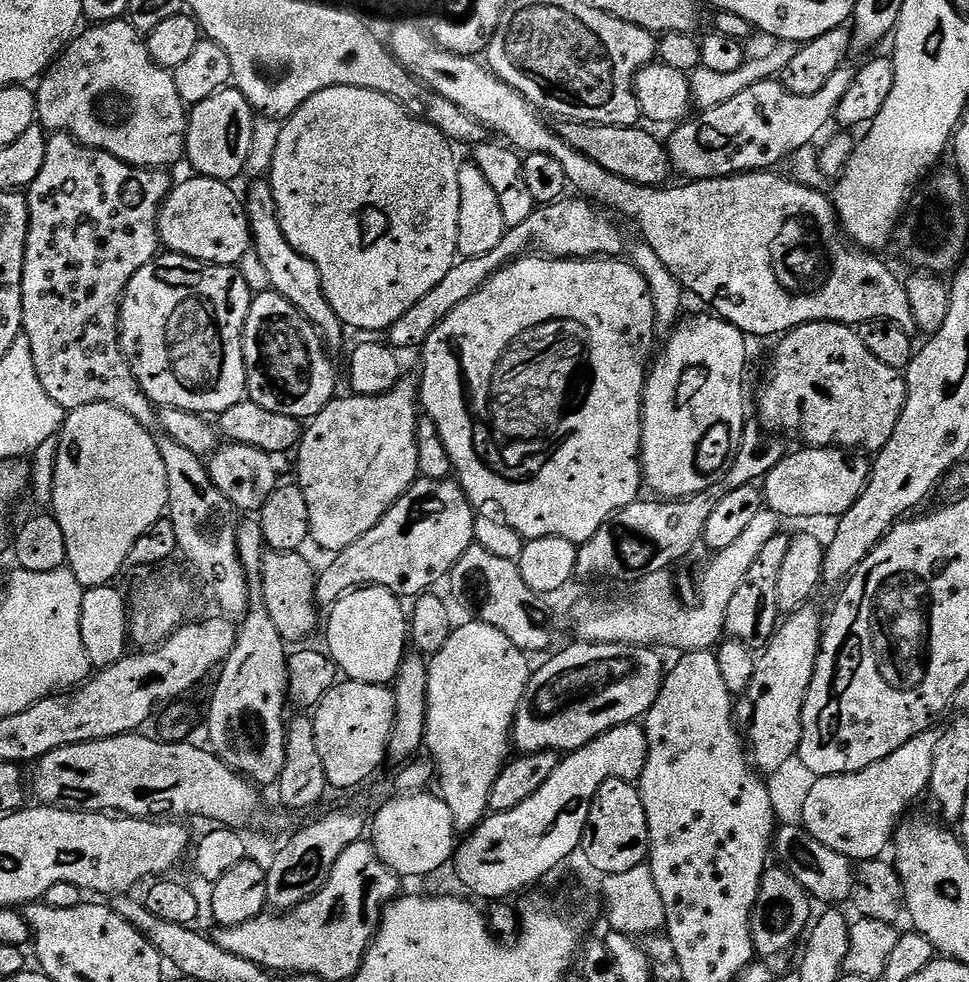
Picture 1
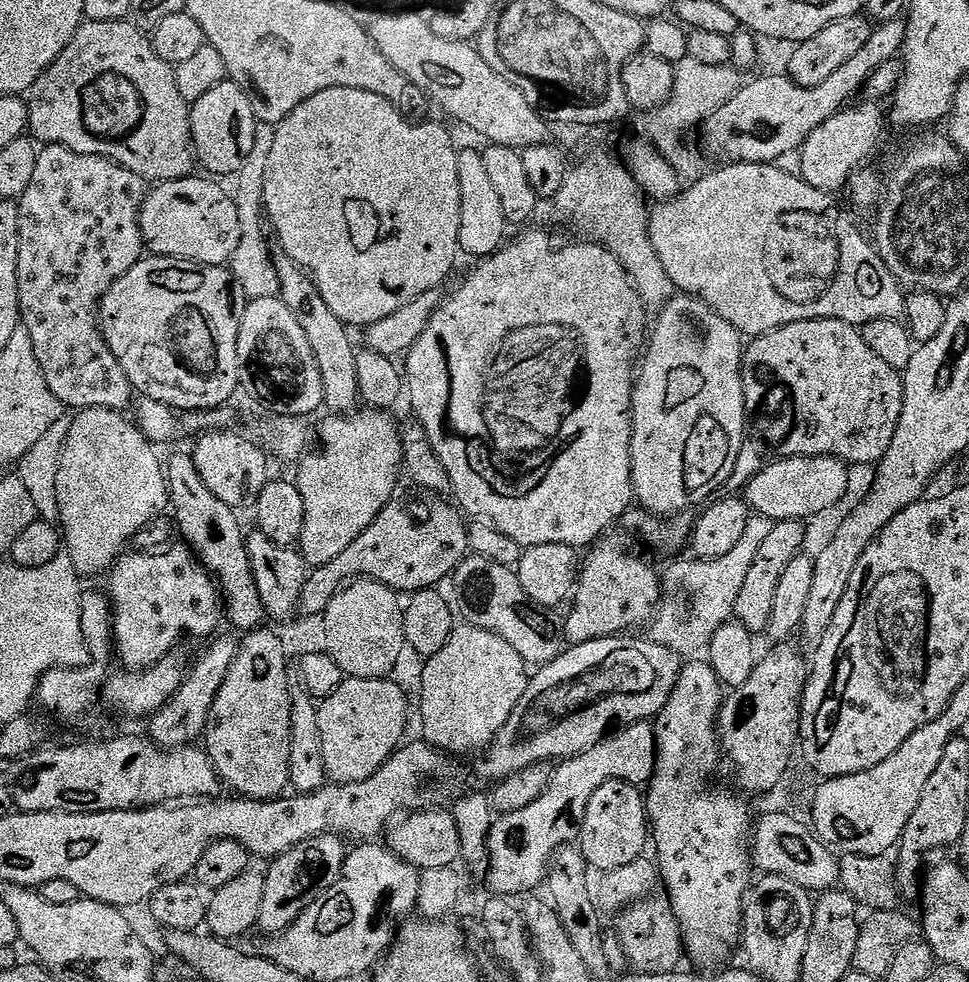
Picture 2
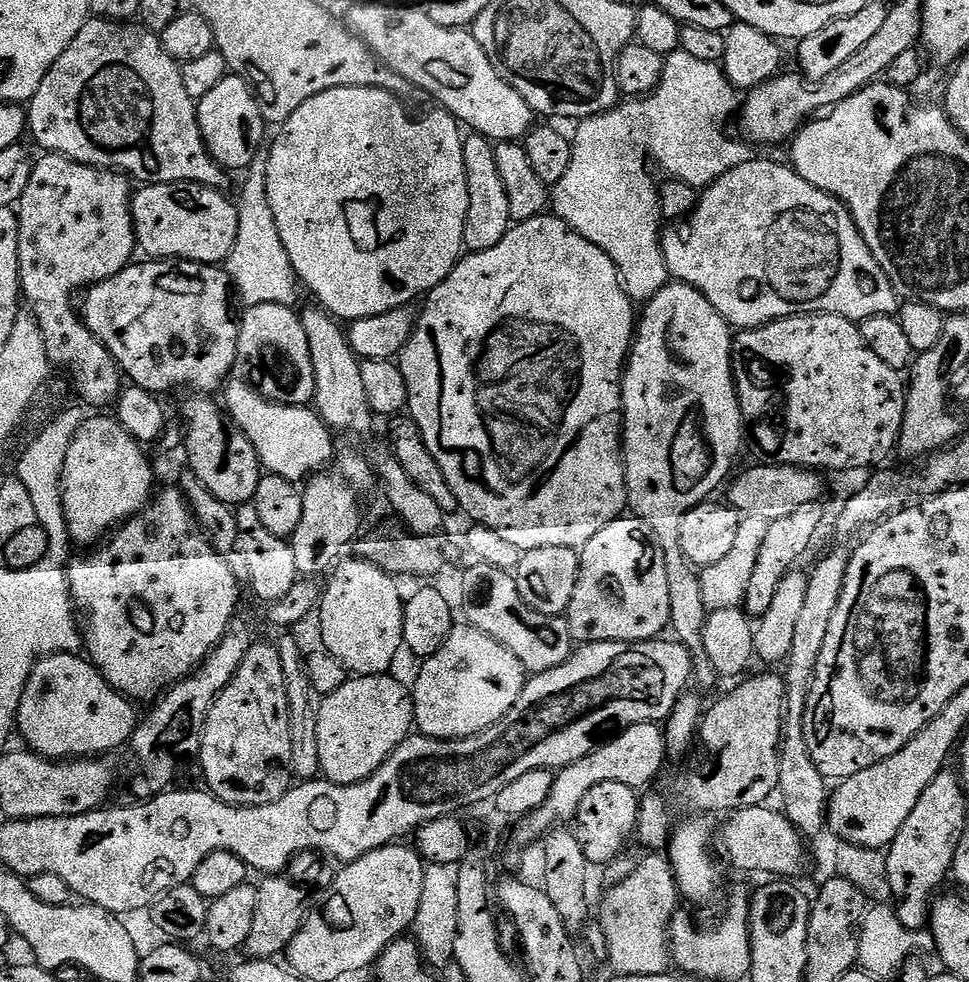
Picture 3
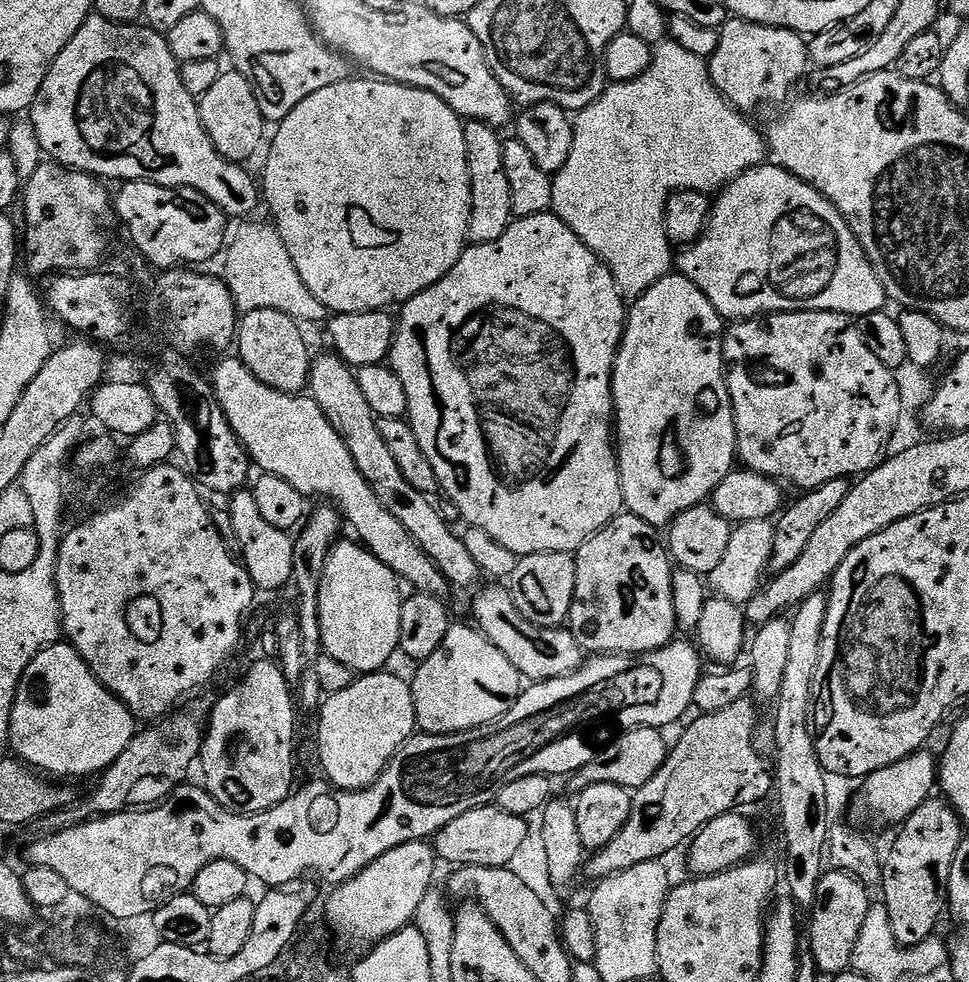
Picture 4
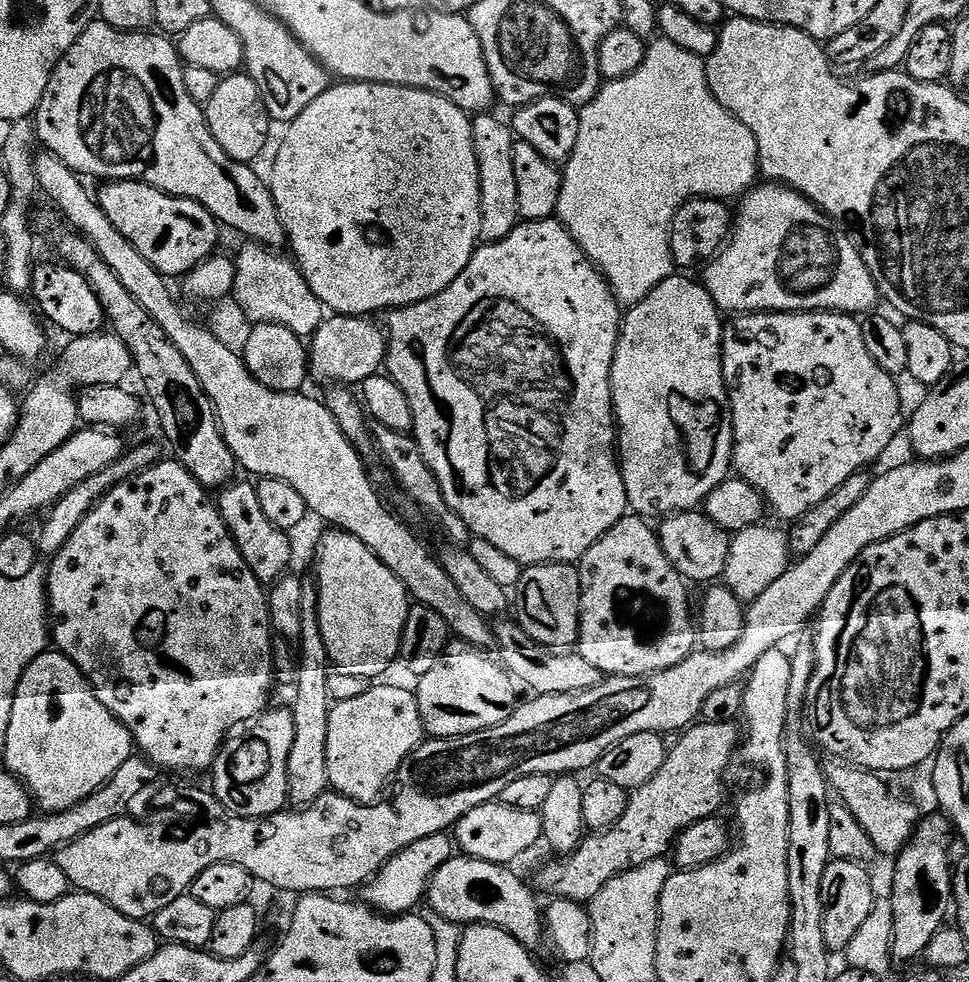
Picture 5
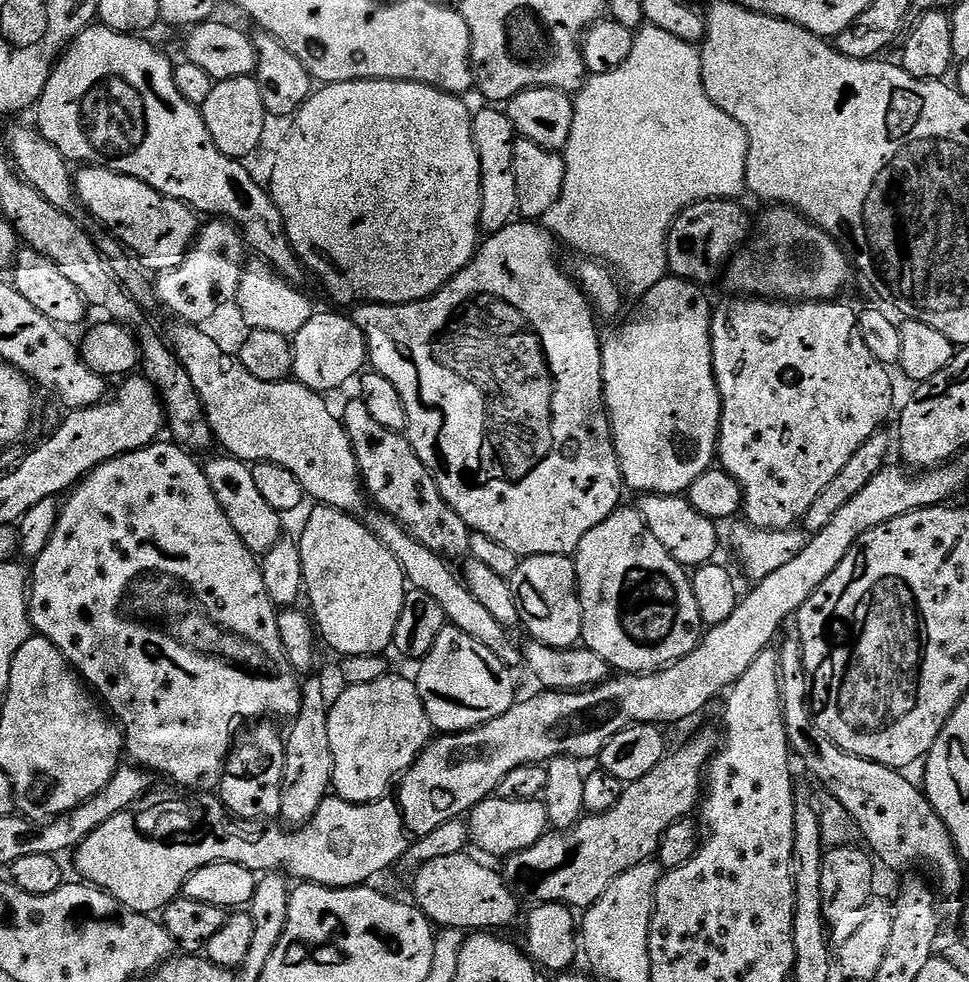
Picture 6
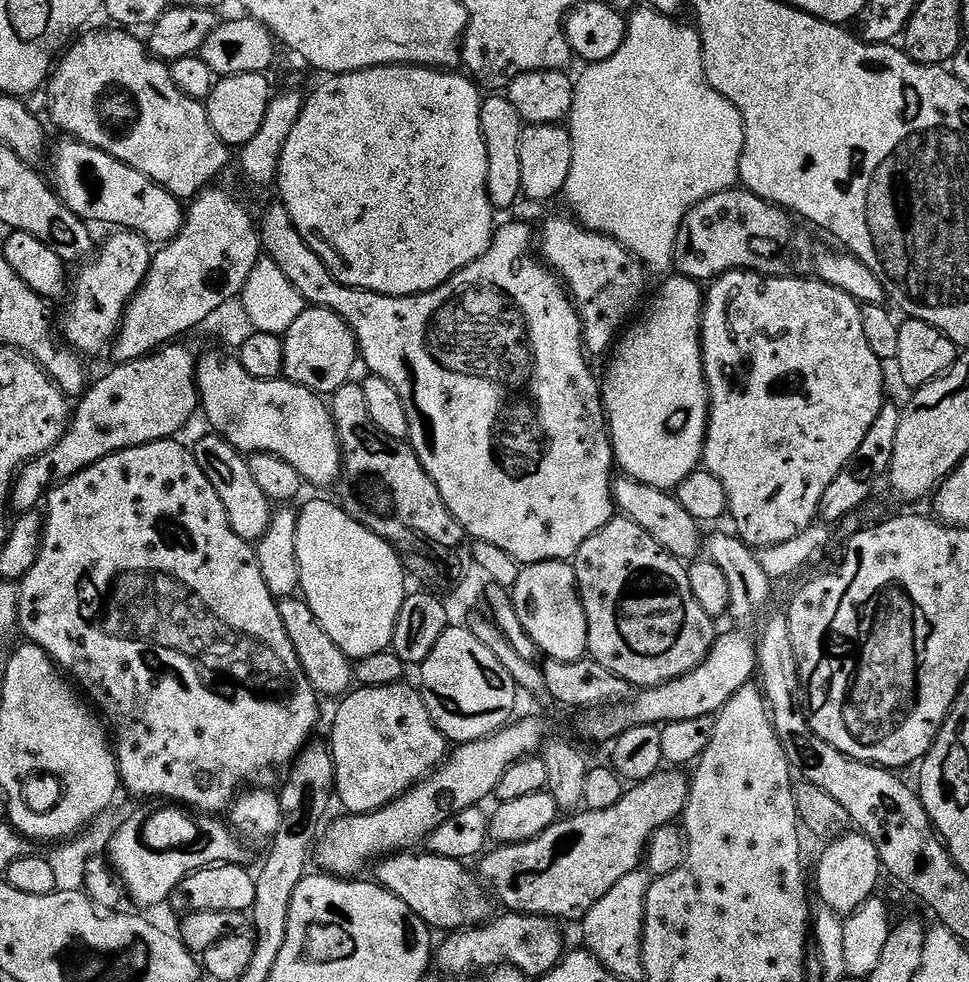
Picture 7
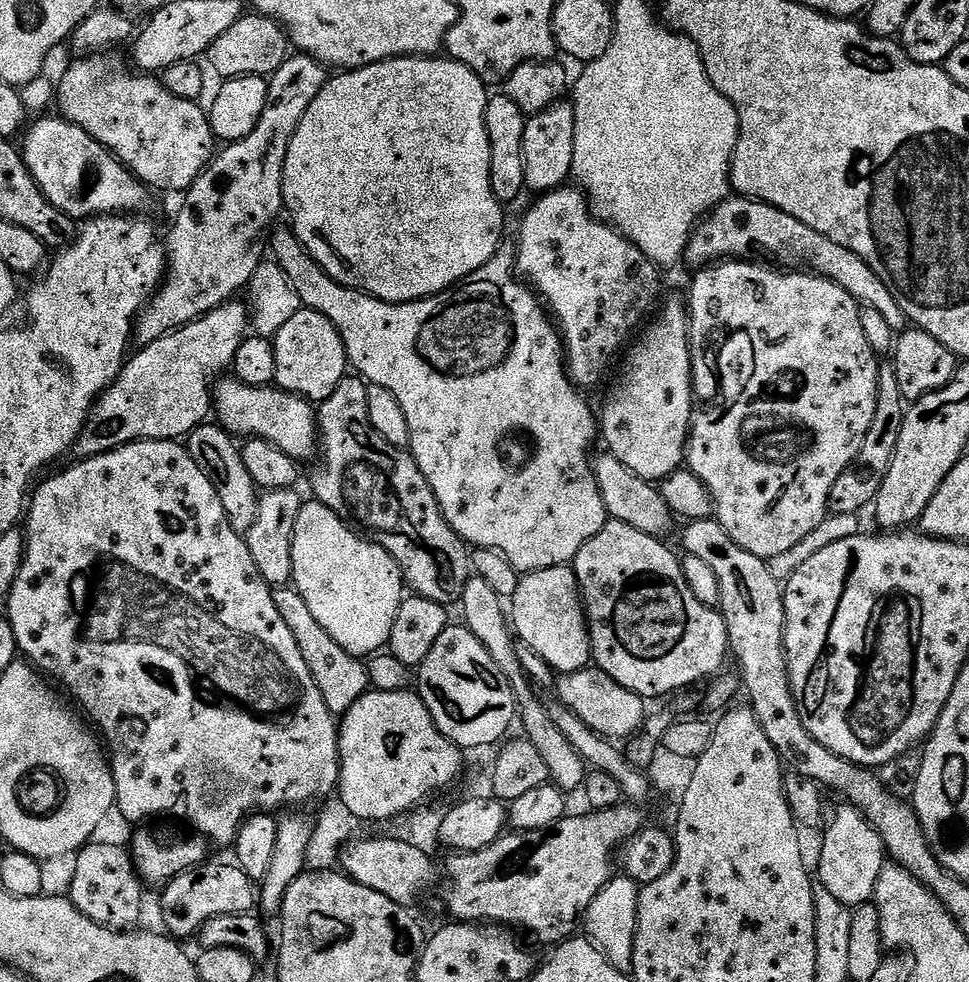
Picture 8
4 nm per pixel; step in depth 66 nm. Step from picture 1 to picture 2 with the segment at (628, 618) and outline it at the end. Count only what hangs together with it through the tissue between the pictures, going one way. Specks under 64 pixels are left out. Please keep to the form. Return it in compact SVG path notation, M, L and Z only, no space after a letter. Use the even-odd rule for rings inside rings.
M753 514L746 522L746 531L741 540L722 558L702 560L692 558L676 564L662 576L662 603L651 621L650 639L656 644L666 646L675 656L685 661L707 657L708 647L716 631L733 619L738 602L738 594L746 582L746 574L762 542L769 536L773 521L765 516ZM680 591L688 591L689 600L680 596Z

